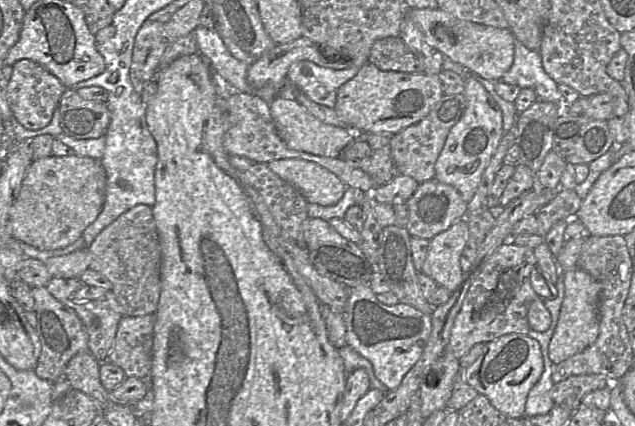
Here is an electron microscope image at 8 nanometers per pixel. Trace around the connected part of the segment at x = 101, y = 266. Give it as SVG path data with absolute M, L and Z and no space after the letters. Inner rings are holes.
M138 204L122 213L87 246L91 253L89 269L104 275L112 283L124 316L155 313L160 298L161 247L152 207Z

